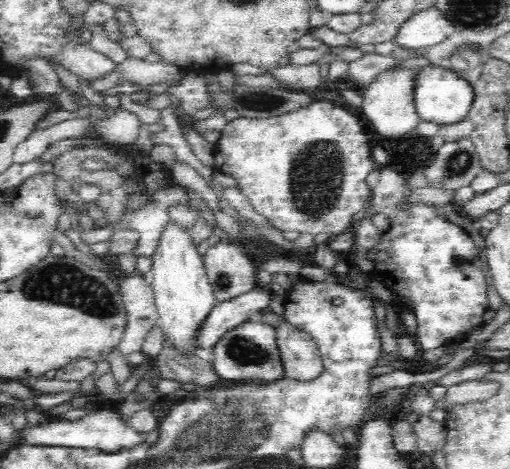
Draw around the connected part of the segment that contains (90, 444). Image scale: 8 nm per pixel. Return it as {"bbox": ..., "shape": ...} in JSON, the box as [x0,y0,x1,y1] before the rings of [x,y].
{"bbox":[21,409,145,453],"shape":[[[92,409],[87,416],[74,422],[65,418],[51,418],[37,426],[27,425],[21,432],[21,444],[25,445],[52,445],[53,447],[97,449],[105,453],[135,448],[145,442],[145,436],[135,431],[129,422],[123,421],[119,414],[109,409],[97,411]]]}

